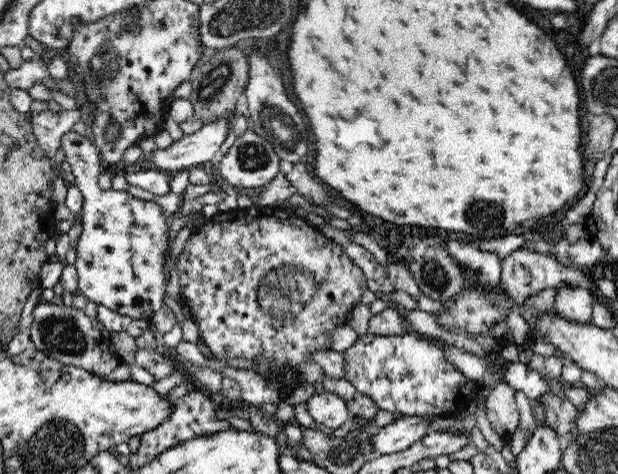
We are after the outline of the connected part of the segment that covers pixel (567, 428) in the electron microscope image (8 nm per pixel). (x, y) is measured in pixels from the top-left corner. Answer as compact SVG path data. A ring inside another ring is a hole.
M551 390L549 393L543 393L538 399L545 406L546 426L570 443L579 439L581 434L575 422L577 408L570 401L559 398Z

